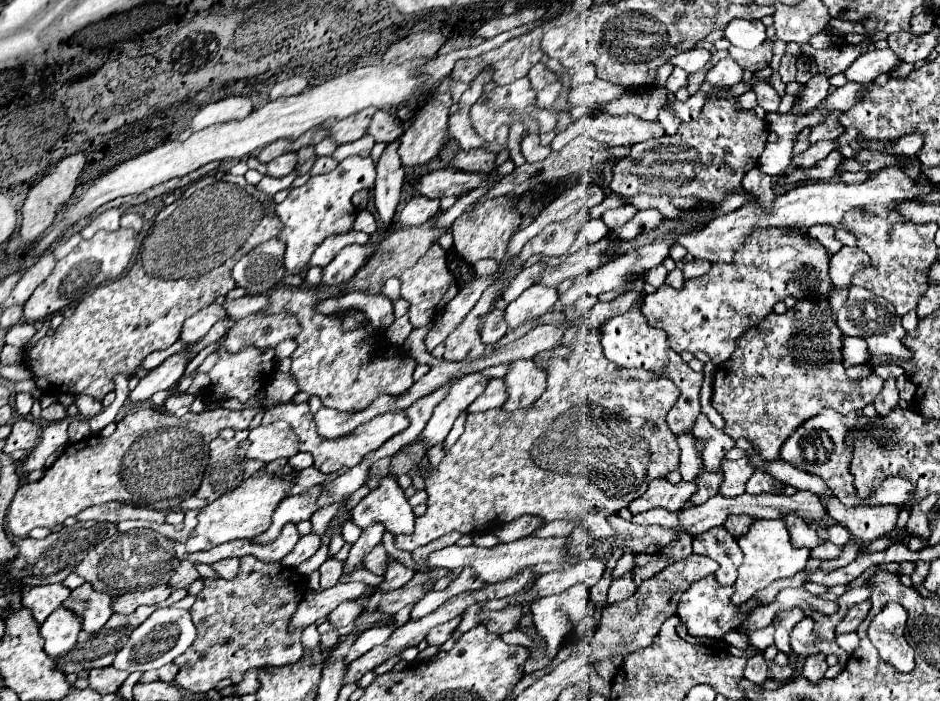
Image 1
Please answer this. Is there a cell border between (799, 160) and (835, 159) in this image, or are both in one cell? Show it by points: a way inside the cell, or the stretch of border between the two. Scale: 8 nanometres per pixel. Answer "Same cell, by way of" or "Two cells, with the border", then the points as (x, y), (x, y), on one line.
Two cells, with the border (792, 168), (810, 168), (812, 165), (818, 164), (818, 161), (821, 161), (824, 157), (829, 156), (834, 149), (839, 148)

